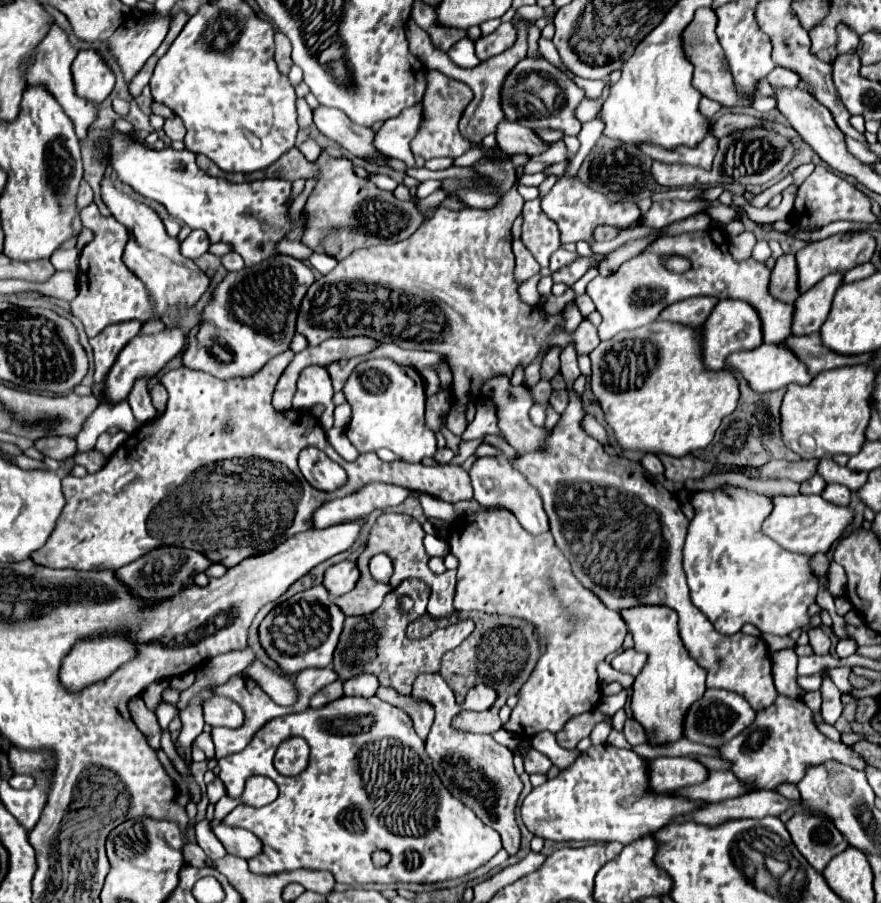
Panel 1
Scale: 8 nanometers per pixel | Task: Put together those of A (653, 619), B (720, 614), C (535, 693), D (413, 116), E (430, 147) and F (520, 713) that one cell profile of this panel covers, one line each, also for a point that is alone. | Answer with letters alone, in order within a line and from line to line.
A
B
C F
D
E

